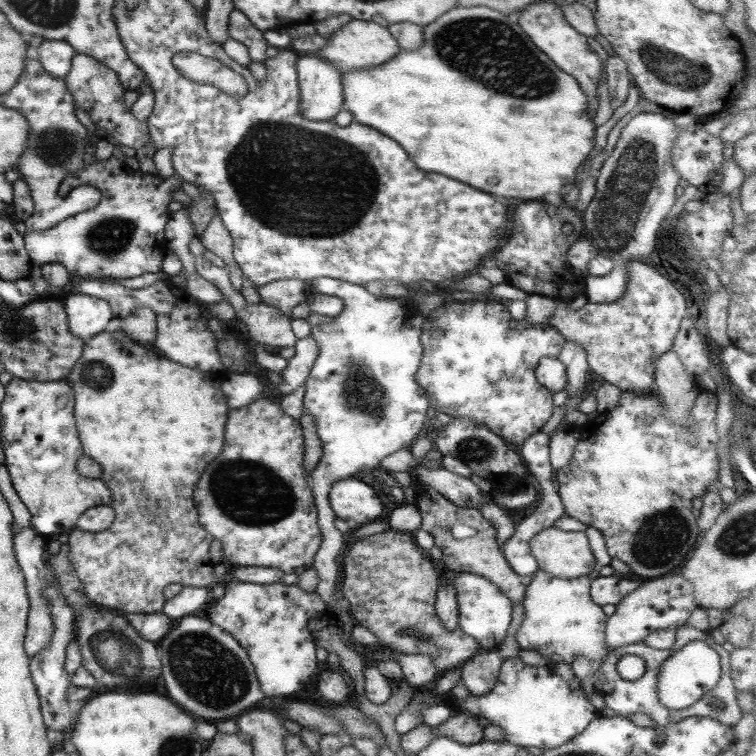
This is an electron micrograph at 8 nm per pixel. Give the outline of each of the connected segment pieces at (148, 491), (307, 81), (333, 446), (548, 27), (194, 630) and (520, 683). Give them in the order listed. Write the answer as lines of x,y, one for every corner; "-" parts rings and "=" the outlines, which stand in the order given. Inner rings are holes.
113,317
103,332
83,343
79,358
64,377
72,389
82,454
103,468
101,480
111,492
108,505
115,512
114,522
103,532
95,534
76,528
67,532
69,566
83,584
85,596
96,606
122,614
158,613
166,601
163,588
167,584
177,582
197,588
227,582
227,578
213,576
214,564
207,554
214,538
199,525
195,503
191,500
199,474
223,446
223,426
229,410
222,392
224,376
223,372
189,370
161,358
155,350
145,350
123,334
119,320
=
317,55
298,57
295,70
301,117
310,121
333,120
342,110
341,73
=
313,278
307,282
310,291
334,296
343,301
341,312
329,323
314,326
311,337
317,342
319,354
309,369
305,379
303,396
303,414
311,414
315,420
317,437
321,441
322,456
309,475
309,487
313,493
313,502
317,513
317,525
320,529
321,542
315,551
313,570
317,572
317,593
328,606
335,605
335,584
339,580
337,556
343,548
343,535
334,528
336,516
328,501
329,488
333,482
349,478
357,470
379,468
380,460
403,447
410,447
420,435
427,422
428,398
417,385
414,374
418,369
423,352
419,343
423,316
415,306
404,303
403,299
375,297
363,286
351,284
334,278
=
535,2
535,4
528,4
527,8
522,10
523,12
518,13
519,22
517,24
529,36
529,40
536,48
541,50
560,71
571,75
577,81
587,97
589,118
593,118
598,106
597,86
602,74
602,66
597,54
587,44
586,37
567,24
557,3
=
197,613
181,617
177,622
177,627
163,635
159,648
161,648
161,678
167,690
165,696
177,702
182,710
197,714
195,718
235,718
264,698
255,677
254,667
247,658
245,650
230,634
221,630
207,618
198,616
=
508,657
500,665
498,677
487,694
469,694
463,700
457,700
458,711
469,716
485,718
489,724
503,729
503,740
515,746
527,748
552,749
561,746
574,736
583,732
583,729
598,715
591,701
585,698
583,691
569,688
568,683
561,680
557,672
548,666
534,667
523,663
519,657

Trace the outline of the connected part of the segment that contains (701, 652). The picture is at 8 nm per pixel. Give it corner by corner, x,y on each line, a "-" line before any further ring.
693,640
667,657
656,676
657,698
665,708
681,710
701,699
720,678
720,656
702,640

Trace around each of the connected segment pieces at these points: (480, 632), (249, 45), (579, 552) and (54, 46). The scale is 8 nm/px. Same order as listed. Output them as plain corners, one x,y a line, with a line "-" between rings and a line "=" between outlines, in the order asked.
464,572
450,573
451,584
455,588
458,608
458,628
473,637
481,650
495,649
501,644
511,620
512,602
503,596
497,586
486,578
=
233,9
229,13
227,32
229,38
236,40
239,45
247,50
251,63
266,63
265,50
268,45
261,35
262,31
257,30
239,10
=
555,528
541,530
529,541
529,553
537,561
537,568
555,578
569,579
586,576
596,565
584,532
562,532
=
43,39
37,48
37,61
41,68
55,78
64,78
72,68
72,56
75,54
67,42

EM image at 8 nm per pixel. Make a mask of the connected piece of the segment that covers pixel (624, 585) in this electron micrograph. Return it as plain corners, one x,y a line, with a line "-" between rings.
618,575
597,576
590,581
590,599
600,607
605,604
615,605
625,594
641,586
641,580
622,579

